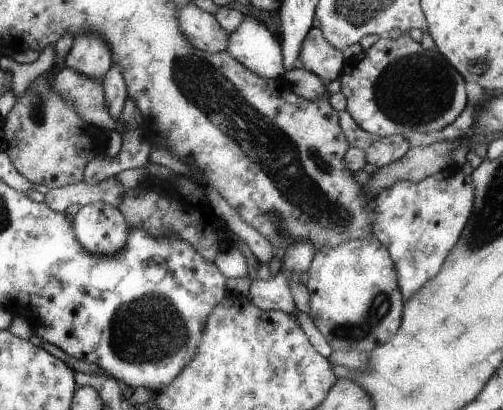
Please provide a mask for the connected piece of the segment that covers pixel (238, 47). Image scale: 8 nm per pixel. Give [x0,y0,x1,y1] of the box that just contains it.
[227,17,286,81]

